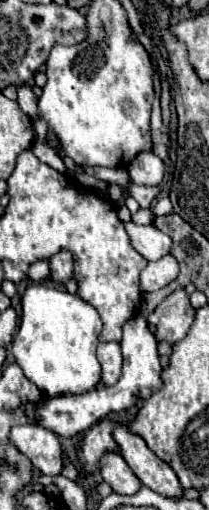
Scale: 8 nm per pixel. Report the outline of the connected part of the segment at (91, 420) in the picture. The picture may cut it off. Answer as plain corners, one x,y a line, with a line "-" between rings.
134,316
124,324
124,336
122,336
122,376
114,386
98,388
80,396
52,396
46,398
42,404
24,404
24,410
36,418
36,422
48,430
52,430
58,436
74,436
78,432
84,432
92,424
96,424
100,418
104,418
110,412
122,412
130,410
138,400
150,398
150,394
158,392
162,388
162,366
158,358
158,342
154,334
148,330
148,322
142,316

